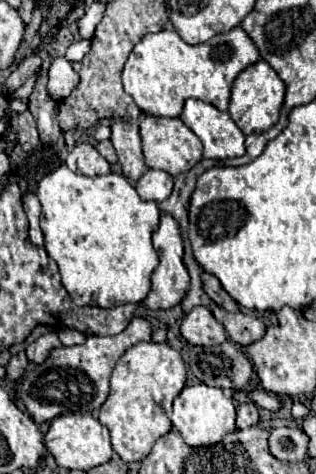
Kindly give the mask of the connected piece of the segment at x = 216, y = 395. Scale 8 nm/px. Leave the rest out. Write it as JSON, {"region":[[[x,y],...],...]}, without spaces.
{"region":[[[205,384],[185,386],[183,392],[173,402],[171,414],[173,426],[181,432],[189,446],[211,446],[223,440],[225,434],[235,430],[235,406],[233,398],[227,398],[221,388],[211,388]]]}

